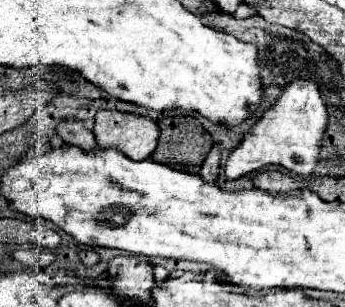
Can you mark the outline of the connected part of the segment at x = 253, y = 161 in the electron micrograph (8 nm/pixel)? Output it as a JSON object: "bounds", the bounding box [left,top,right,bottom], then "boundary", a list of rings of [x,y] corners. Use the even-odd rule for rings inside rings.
{"bounds":[225,80,327,180],"boundary":[[[293,80],[283,88],[279,102],[265,112],[243,142],[229,154],[225,176],[235,180],[269,164],[279,164],[299,176],[311,176],[317,166],[321,136],[327,128],[327,108],[321,100],[319,86],[313,80]]]}

